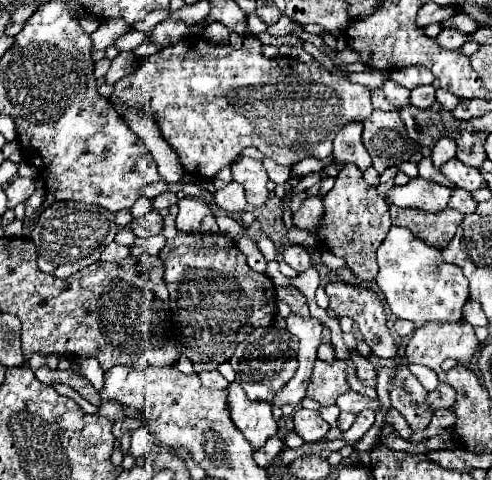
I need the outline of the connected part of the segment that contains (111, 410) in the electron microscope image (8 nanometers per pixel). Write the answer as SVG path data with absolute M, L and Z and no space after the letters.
M115 400L105 401L99 410L101 410L99 416L109 418L113 424L125 417L123 405Z

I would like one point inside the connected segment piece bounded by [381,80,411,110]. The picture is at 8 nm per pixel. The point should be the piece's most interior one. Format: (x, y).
(398, 96)

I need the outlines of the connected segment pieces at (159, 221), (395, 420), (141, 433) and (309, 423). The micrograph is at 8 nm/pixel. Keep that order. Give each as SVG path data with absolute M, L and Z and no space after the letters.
M151 210L149 214L145 214L139 222L131 222L129 224L135 232L135 236L143 236L143 238L151 238L161 234L163 230L163 216L157 210Z
M389 408L389 410L385 412L385 416L387 416L387 422L389 422L389 424L391 424L391 426L393 426L393 428L395 428L395 430L405 438L405 440L413 434L413 432L411 432L411 428L403 422L401 414L399 414L395 408Z
M145 426L131 432L131 454L135 458L145 456L153 446L155 446L155 440L151 438L151 432L145 430Z
M299 408L295 412L295 416L293 416L293 422L295 422L295 432L305 442L317 442L317 440L321 440L327 434L327 430L329 430L329 424L315 410Z

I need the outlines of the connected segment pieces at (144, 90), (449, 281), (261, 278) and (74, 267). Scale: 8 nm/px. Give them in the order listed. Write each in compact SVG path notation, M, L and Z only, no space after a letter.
M187 36L175 46L167 46L141 61L133 74L115 84L111 98L119 98L133 108L149 108L185 172L197 178L213 178L221 168L231 166L243 148L253 146L257 138L261 138L263 156L281 166L293 166L309 156L327 158L335 134L353 118L365 120L373 112L365 86L327 72L317 60L299 62L285 56L269 60L261 54L261 48L263 44L253 36L245 36L239 50L231 48L231 44L213 44L205 38Z
M391 228L383 244L377 248L377 286L383 290L391 312L397 318L417 322L417 328L429 320L459 322L461 310L469 300L469 284L459 266L447 264L439 250L419 242L409 230Z
M179 232L177 238L167 240L165 248L159 252L159 258L165 264L165 282L171 290L171 314L175 314L175 330L179 330L179 348L197 370L205 368L209 362L227 362L233 356L237 344L243 342L247 334L251 334L255 328L267 328L275 320L277 294L271 278L251 270L247 266L245 254L229 236Z
M55 202L55 206L49 206L39 216L33 234L29 236L37 246L39 270L51 276L69 278L81 268L99 262L101 252L115 240L115 234L119 230L113 218L115 214L109 210L83 202Z

